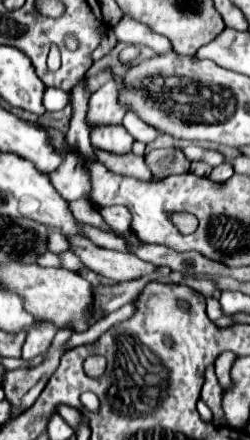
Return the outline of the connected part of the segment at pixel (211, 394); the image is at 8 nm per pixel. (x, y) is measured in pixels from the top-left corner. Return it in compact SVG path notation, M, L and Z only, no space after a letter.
M209 365L207 371L205 371L205 383L203 383L203 389L201 389L201 399L209 405L209 409L213 411L213 415L223 423L221 397L223 397L223 389L221 389L221 385L217 383L217 377L215 377L215 371L213 371L213 365Z

